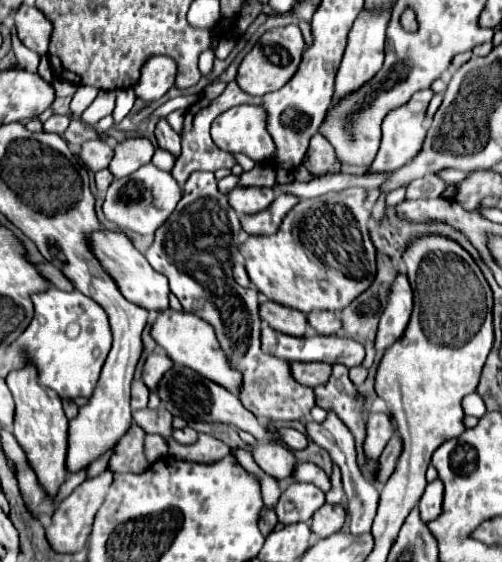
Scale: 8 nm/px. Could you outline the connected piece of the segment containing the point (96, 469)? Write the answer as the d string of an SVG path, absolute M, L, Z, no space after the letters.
M114 447L109 449L103 456L95 460L87 469L87 478L92 478L103 472L107 466Z

